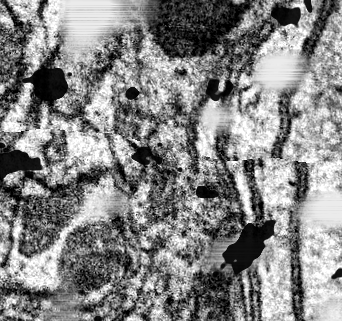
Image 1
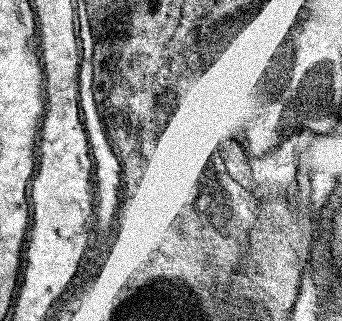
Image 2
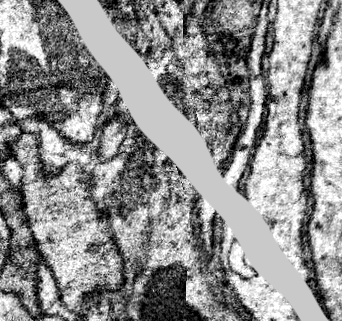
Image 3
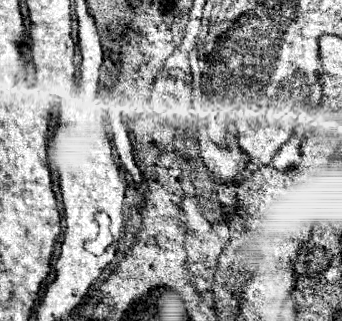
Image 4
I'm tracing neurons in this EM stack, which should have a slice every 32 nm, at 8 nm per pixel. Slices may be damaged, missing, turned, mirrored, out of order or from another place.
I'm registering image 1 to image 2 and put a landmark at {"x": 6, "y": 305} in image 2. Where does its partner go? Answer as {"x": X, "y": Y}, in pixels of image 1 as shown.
{"x": 326, "y": 22}

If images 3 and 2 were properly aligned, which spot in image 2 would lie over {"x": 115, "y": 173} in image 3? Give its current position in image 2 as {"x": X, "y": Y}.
{"x": 230, "y": 191}

